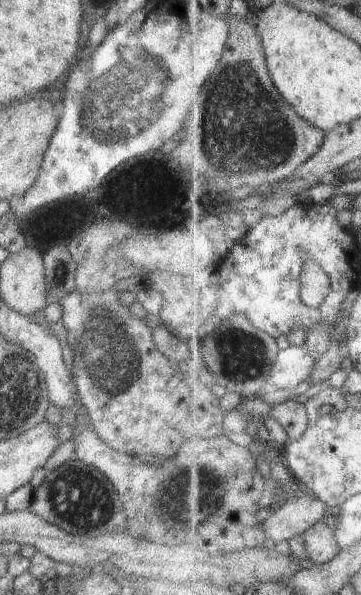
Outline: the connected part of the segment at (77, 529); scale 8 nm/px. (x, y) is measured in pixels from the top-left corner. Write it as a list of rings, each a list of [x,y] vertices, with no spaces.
[[[77,459],[67,460],[53,471],[45,473],[45,479],[35,491],[28,510],[71,535],[83,537],[94,538],[108,533],[121,533],[127,525],[120,495],[110,479],[98,469]]]

